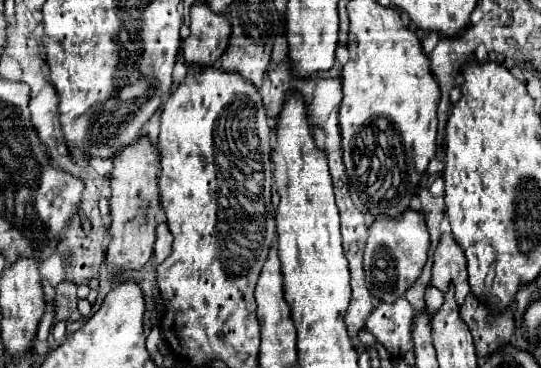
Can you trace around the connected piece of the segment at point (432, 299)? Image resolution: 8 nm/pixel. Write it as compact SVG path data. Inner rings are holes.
M433 285L425 287L425 307L429 311L429 315L433 315L443 303L443 293L439 289L433 289Z

